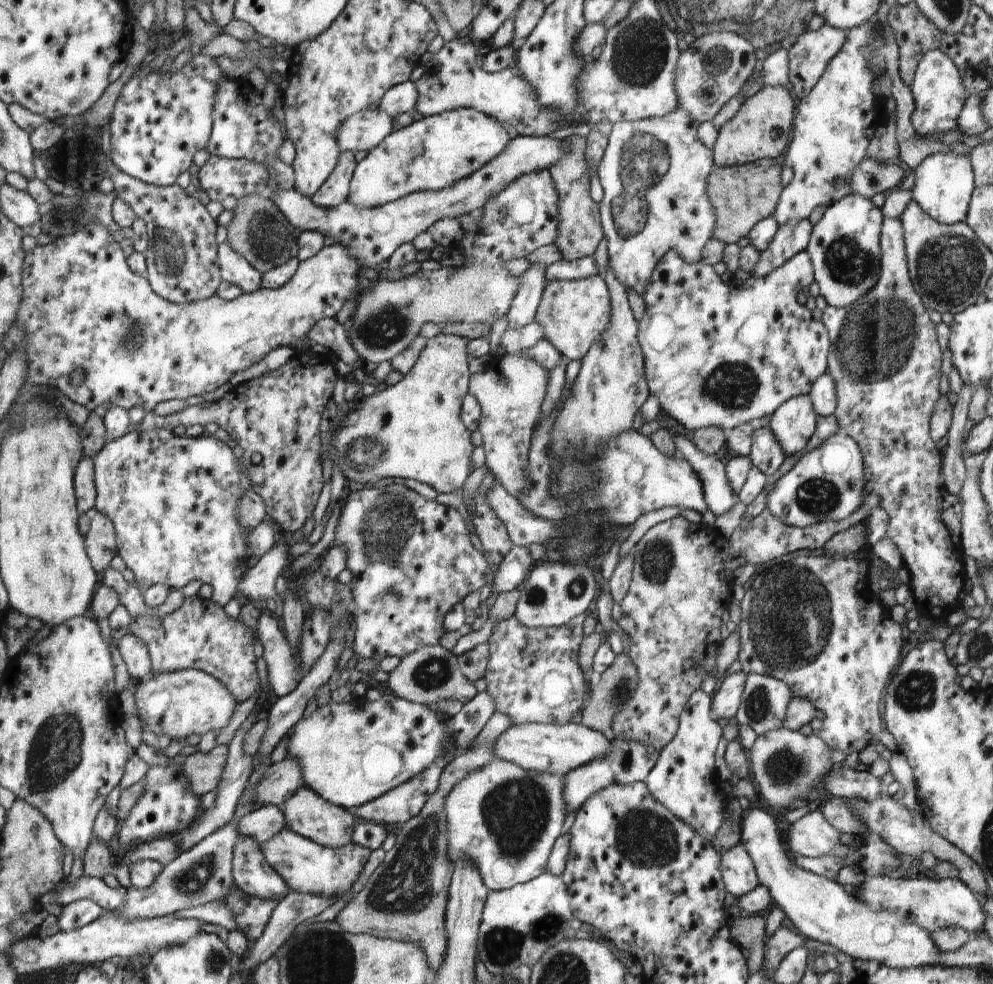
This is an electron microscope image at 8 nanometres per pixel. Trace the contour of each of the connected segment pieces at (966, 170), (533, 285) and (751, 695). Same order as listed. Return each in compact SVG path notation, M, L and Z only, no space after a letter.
M956 152L932 154L914 170L914 176L916 184L911 191L912 197L925 213L946 225L965 223L974 188L977 187L969 156Z
M540 262L530 263L530 268L520 276L522 284L507 316L508 329L518 330L534 321L547 284L544 268Z
M749 674L736 720L739 725L750 726L758 736L780 729L784 726L786 710L793 697L786 682L771 675Z

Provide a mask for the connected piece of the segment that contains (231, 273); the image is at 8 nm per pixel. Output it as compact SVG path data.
M227 241L218 245L217 258L223 281L236 284L242 293L258 291L260 274L244 256L234 252L234 248L230 248Z

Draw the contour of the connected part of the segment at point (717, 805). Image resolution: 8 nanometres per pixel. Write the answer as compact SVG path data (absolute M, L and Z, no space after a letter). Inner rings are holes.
M701 689L694 692L688 706L680 717L680 727L677 737L669 743L658 756L657 766L644 780L654 800L664 805L685 824L690 825L704 838L713 842L714 834L722 824L722 816L726 808L722 808L724 798L720 800L720 790L716 794L716 764L714 750L718 746L718 736L722 736L722 728L710 718L713 706L712 694L706 694Z

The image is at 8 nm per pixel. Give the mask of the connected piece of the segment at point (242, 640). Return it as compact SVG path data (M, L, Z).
M184 598L184 604L164 620L156 613L132 618L129 630L140 642L146 644L152 666L149 676L186 669L203 671L224 682L237 697L238 703L243 703L262 690L255 664L256 635L241 618L228 616L224 608L211 598Z

